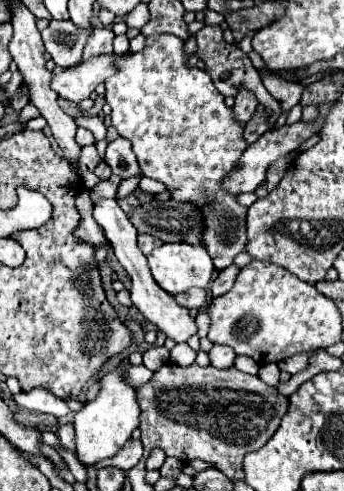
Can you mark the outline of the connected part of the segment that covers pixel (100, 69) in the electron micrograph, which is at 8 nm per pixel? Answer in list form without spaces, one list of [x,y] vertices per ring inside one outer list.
[[[115,54],[105,58],[91,58],[89,62],[67,68],[61,74],[51,74],[51,90],[55,90],[61,98],[79,104],[81,100],[89,98],[97,84],[105,82],[105,78],[113,74],[113,58]]]

